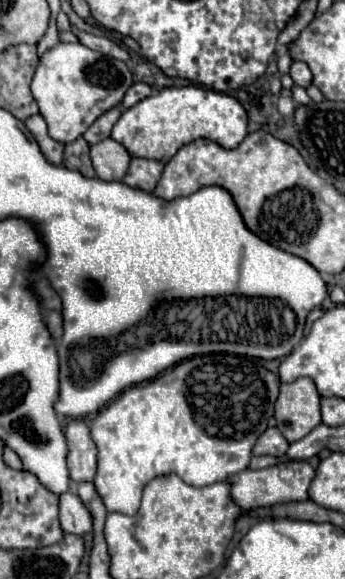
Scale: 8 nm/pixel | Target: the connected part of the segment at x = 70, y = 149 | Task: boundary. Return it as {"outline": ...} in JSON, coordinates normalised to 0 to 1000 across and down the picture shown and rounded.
{"outline":[[[223,238],[217,245],[188,252],[188,280],[194,290],[235,297],[252,307],[275,304],[275,294],[264,287],[264,273],[258,273],[258,249],[241,238]]]}

